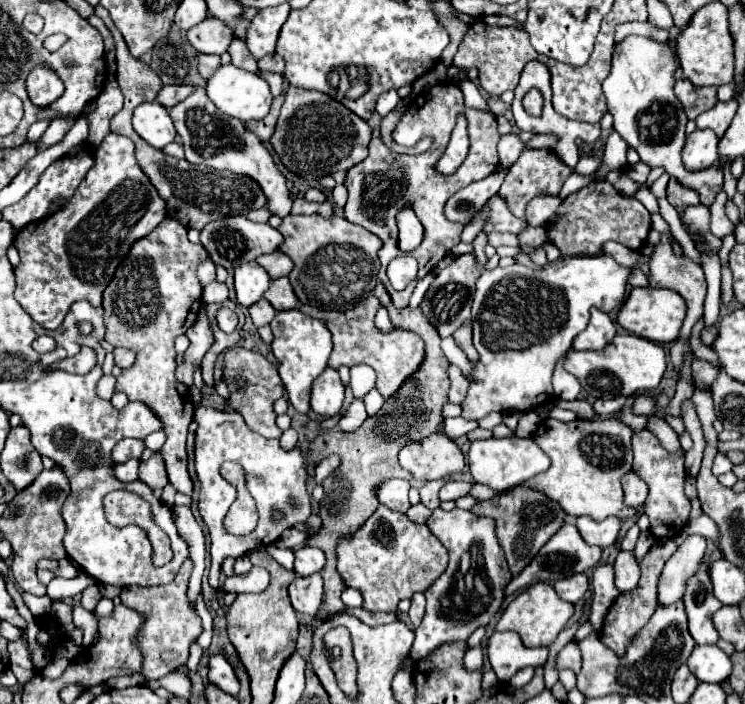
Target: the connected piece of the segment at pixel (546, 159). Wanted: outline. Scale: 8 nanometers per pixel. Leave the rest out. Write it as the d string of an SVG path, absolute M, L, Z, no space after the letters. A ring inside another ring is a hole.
M524 148L524 152L520 154L520 158L508 168L506 180L500 188L500 196L504 196L512 208L516 210L526 210L526 204L540 196L540 194L558 194L564 180L568 178L568 174L572 172L572 168L568 168L554 150L532 150L532 148Z

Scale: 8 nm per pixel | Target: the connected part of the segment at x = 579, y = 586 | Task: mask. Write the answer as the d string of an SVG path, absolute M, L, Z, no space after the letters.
M574 574L570 578L564 578L564 580L558 580L554 584L558 596L570 604L576 604L578 600L584 598L586 590L588 590L588 578L584 574Z

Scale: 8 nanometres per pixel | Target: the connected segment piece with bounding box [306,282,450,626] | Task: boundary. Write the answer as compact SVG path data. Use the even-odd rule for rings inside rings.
M378 282L374 288L374 296L380 300L382 306L388 308L390 312L390 320L394 322L394 326L398 330L408 330L418 334L424 344L426 344L426 356L422 360L422 364L418 366L418 370L398 388L396 394L392 394L390 398L386 398L384 406L380 408L378 414L370 416L364 420L364 424L354 430L354 432L342 432L342 430L330 430L324 432L320 436L316 436L310 442L310 450L308 454L320 454L320 460L336 454L340 456L340 466L338 470L334 470L328 478L324 478L322 488L324 488L324 498L320 500L320 518L322 518L322 528L318 530L318 534L314 534L312 538L306 540L306 546L314 546L320 548L326 554L326 564L320 570L320 576L324 578L324 612L342 612L342 610L350 610L354 612L362 622L366 622L368 626L380 626L380 624L390 624L396 620L396 614L370 614L366 610L360 608L346 608L340 600L340 592L344 590L344 582L336 570L336 554L334 554L334 546L338 542L338 538L352 534L352 530L358 530L358 526L362 526L362 522L366 522L366 518L370 518L370 514L374 514L374 510L380 506L378 498L376 498L376 488L380 482L390 480L390 478L408 478L412 480L410 474L406 474L402 470L402 466L398 464L398 452L402 450L402 446L410 444L410 442L420 442L426 436L438 432L440 424L444 422L442 416L442 406L448 400L448 386L450 380L446 378L446 368L448 368L448 360L440 348L440 338L438 332L434 328L430 328L430 322L426 322L424 314L420 312L420 308L416 310L396 310L390 302L388 292L384 290L384 286Z

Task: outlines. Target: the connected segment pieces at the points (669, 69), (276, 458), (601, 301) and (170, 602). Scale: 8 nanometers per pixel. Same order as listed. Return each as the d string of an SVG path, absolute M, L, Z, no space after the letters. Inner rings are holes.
M630 36L616 46L612 58L612 72L604 80L602 90L608 100L608 110L614 116L614 130L640 154L642 162L650 168L664 168L666 174L676 178L686 188L698 192L700 202L710 206L722 190L722 170L712 166L706 170L686 170L682 162L682 146L686 138L686 114L674 96L674 70L678 68L676 56L668 44L658 44L642 36Z
M200 406L195 409L194 420L198 424L196 430L196 464L194 464L196 478L200 482L198 510L200 510L204 524L208 526L210 556L212 556L208 582L214 590L218 590L220 588L220 568L228 556L236 558L236 556L246 554L248 550L254 550L260 546L270 546L294 522L306 522L310 518L310 496L306 492L306 466L304 466L304 458L298 450L288 454L280 448L278 440L268 440L268 438L260 436L258 432L252 432L246 426L246 422L239 412L228 410L221 412L211 407ZM224 462L236 462L244 468L248 492L256 500L256 506L260 512L258 526L248 536L226 534L226 530L222 526L222 520L224 520L230 504L234 502L234 488L226 480L222 480L222 476L220 476L220 466ZM288 498L296 498L300 508L298 510L290 508ZM274 512L280 512L284 516L284 522L272 522Z
M608 254L598 256L566 256L544 268L532 270L522 264L512 264L508 268L494 268L482 272L476 282L476 294L472 302L472 328L474 346L480 354L478 368L474 370L476 384L470 384L468 394L462 402L462 418L480 420L490 412L504 412L508 408L528 412L540 404L548 404L554 398L552 374L558 360L570 350L574 336L578 336L590 318L590 308L596 306L602 312L610 312L620 306L626 292L630 268L614 262Z
M186 560L176 574L176 580L168 586L156 586L156 588L142 588L142 586L128 586L122 588L120 600L128 608L140 608L140 614L144 618L138 634L136 634L136 646L142 652L142 670L140 674L150 678L162 678L170 672L174 672L178 666L186 664L188 660L188 648L190 642L196 640L202 632L202 624L198 614L190 608L186 590L188 590L188 578L192 572L192 560Z

